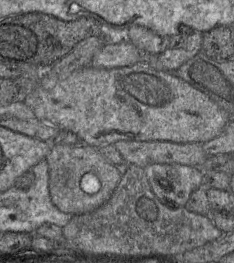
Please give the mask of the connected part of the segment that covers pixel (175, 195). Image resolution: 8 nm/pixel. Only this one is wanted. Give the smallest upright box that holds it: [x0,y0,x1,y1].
[145,164,204,207]

